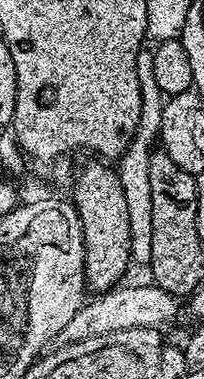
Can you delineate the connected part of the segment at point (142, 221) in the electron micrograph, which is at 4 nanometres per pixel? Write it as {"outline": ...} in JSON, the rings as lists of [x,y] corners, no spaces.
{"outline":[[[142,47],[136,53],[136,74],[140,87],[140,117],[136,130],[129,138],[129,143],[121,153],[116,170],[122,183],[123,195],[126,198],[126,209],[130,220],[131,262],[137,268],[147,268],[152,263],[153,249],[153,192],[150,188],[150,163],[153,145],[159,136],[161,111],[164,97],[154,79],[154,61],[152,49]]]}

